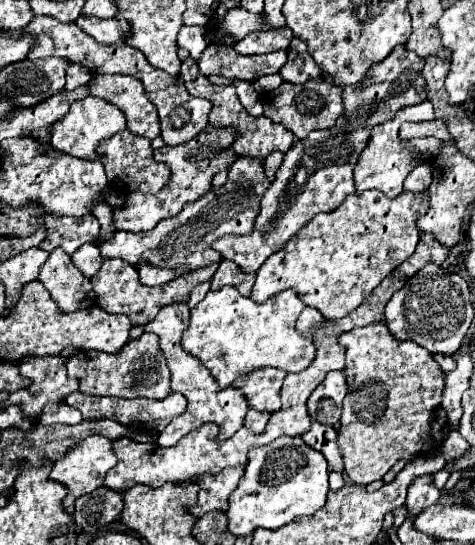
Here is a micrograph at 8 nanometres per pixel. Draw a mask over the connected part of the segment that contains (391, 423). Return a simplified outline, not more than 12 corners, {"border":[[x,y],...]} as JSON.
{"border":[[384,323],[340,335],[356,485],[438,451],[444,373]]}

